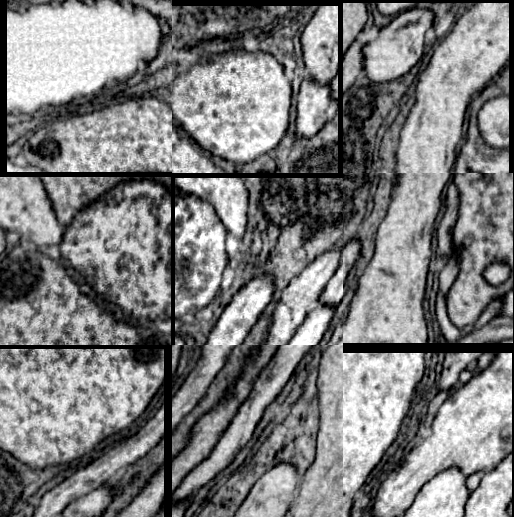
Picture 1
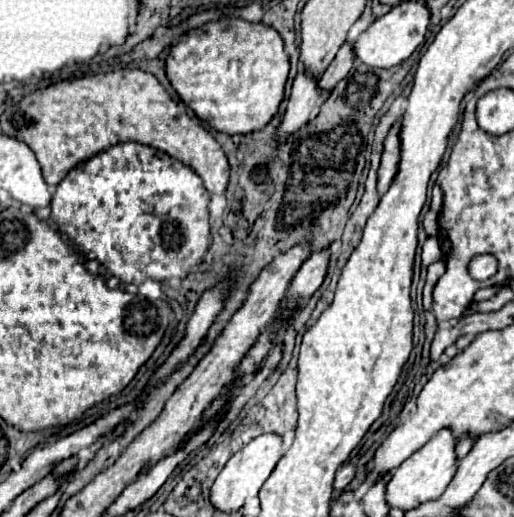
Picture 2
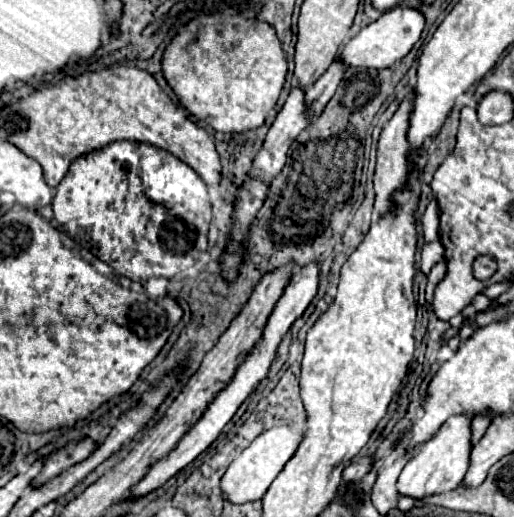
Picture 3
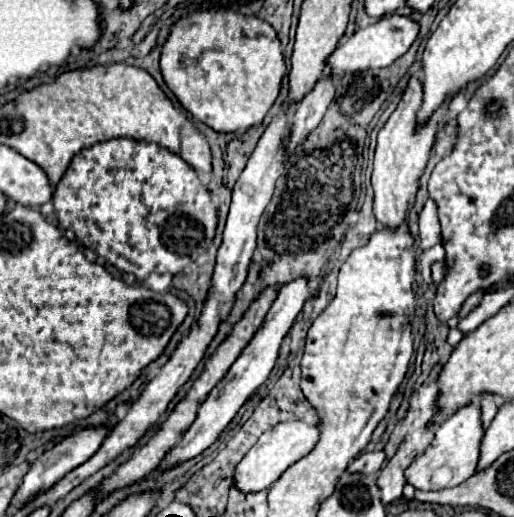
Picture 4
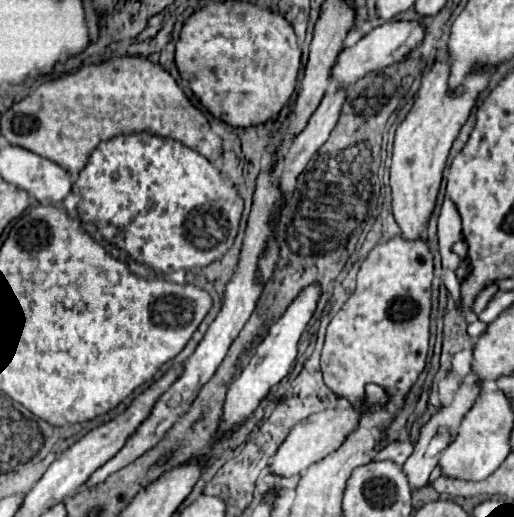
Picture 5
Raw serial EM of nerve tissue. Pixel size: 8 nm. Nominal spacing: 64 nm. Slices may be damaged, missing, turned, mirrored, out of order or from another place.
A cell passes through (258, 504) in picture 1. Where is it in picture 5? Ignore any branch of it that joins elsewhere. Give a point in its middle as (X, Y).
(314, 438)

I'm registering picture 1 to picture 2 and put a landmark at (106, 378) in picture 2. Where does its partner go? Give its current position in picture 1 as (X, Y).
(118, 410)

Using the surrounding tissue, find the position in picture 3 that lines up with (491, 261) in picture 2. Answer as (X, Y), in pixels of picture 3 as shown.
(493, 259)

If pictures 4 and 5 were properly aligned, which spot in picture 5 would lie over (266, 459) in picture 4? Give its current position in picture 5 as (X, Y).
(287, 455)

